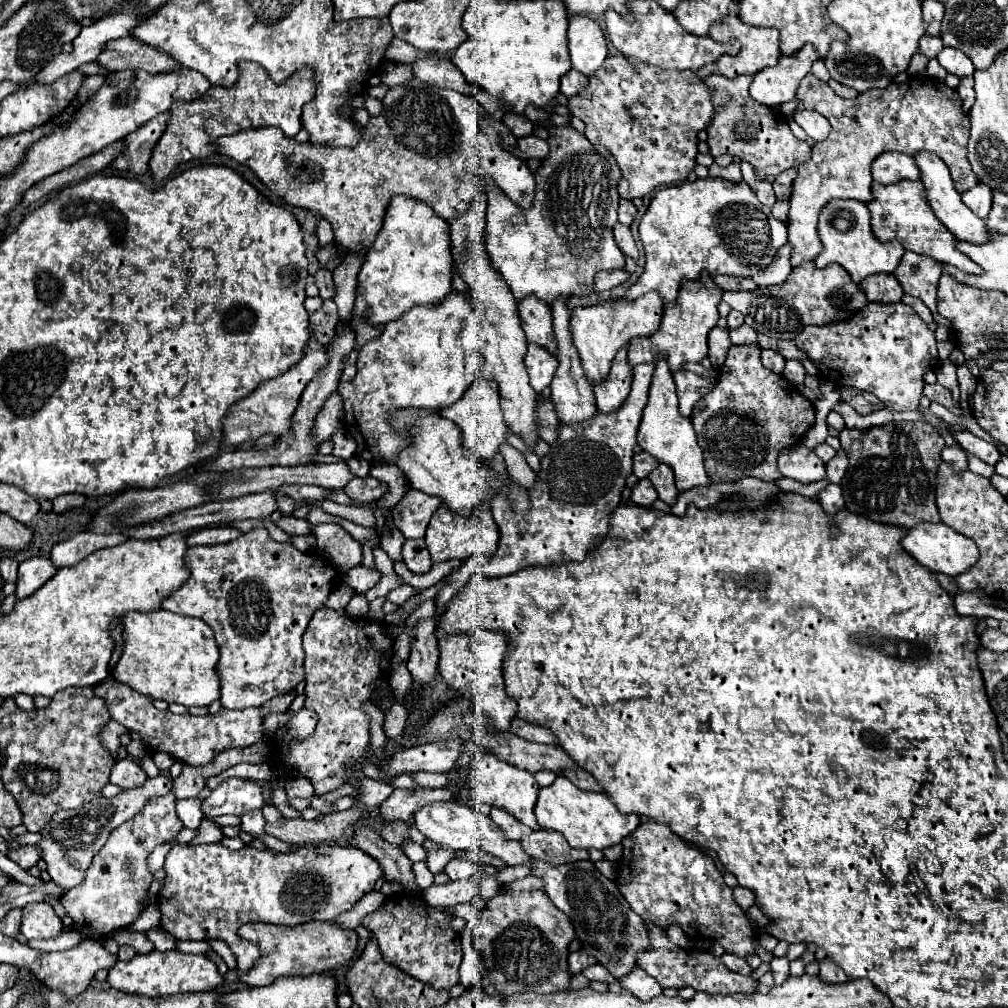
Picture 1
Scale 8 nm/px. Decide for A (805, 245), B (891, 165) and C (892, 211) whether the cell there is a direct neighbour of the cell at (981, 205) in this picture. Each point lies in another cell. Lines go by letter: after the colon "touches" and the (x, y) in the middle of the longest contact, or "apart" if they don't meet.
A: touches (969, 188)
B: apart
C: apart

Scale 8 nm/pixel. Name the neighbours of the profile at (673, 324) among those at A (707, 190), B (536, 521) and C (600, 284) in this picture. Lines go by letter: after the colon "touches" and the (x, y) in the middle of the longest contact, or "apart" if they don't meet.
A: touches (689, 279)
B: touches (643, 362)
C: apart

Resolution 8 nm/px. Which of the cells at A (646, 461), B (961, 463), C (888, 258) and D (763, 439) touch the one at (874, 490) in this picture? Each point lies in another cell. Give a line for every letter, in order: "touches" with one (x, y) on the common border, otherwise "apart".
A: apart
B: touches (940, 454)
C: apart
D: apart

